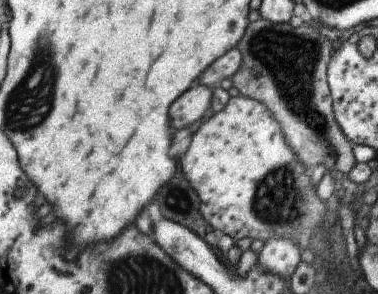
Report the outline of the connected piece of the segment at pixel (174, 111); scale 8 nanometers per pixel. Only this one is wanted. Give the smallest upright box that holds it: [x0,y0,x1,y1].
[168,86,210,130]

